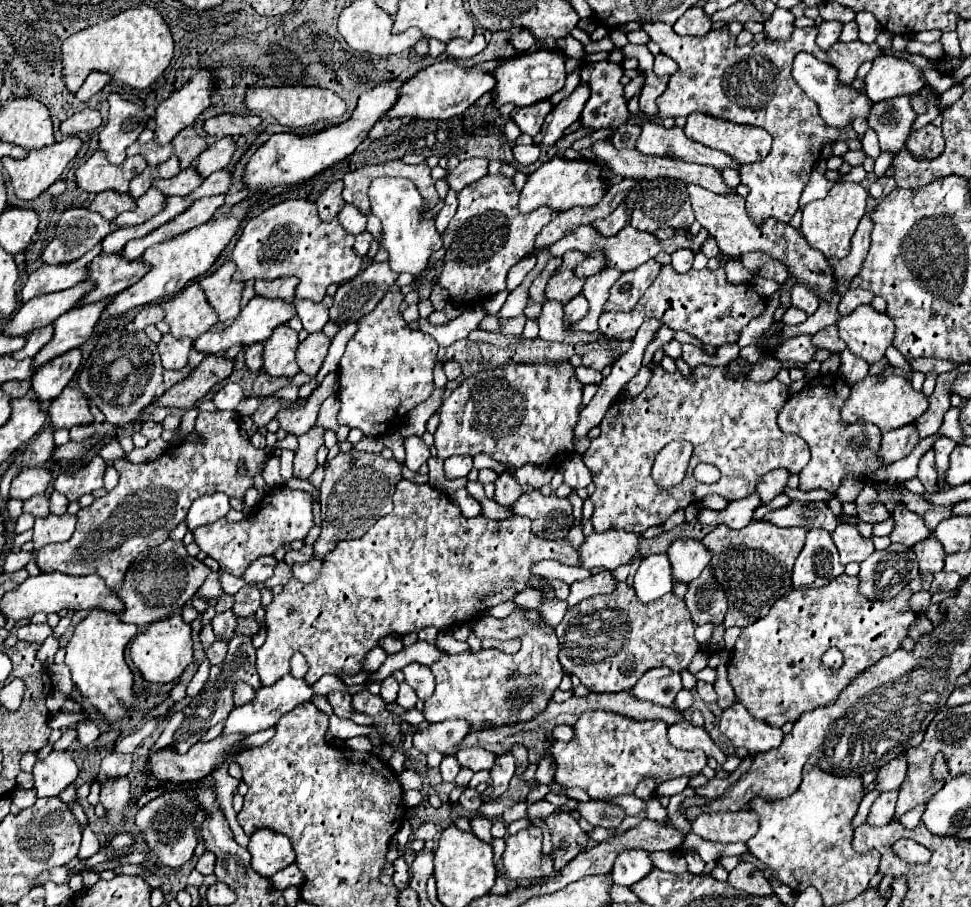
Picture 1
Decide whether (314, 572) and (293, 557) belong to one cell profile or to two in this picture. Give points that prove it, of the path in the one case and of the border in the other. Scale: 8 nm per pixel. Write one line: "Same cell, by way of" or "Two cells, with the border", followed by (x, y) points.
Two cells, with the border (292, 569), (295, 565), (306, 564), (306, 562), (309, 562), (313, 557)

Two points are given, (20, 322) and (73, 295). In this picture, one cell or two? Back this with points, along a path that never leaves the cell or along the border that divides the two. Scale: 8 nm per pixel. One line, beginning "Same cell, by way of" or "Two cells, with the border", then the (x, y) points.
Same cell, by way of (47, 309)

